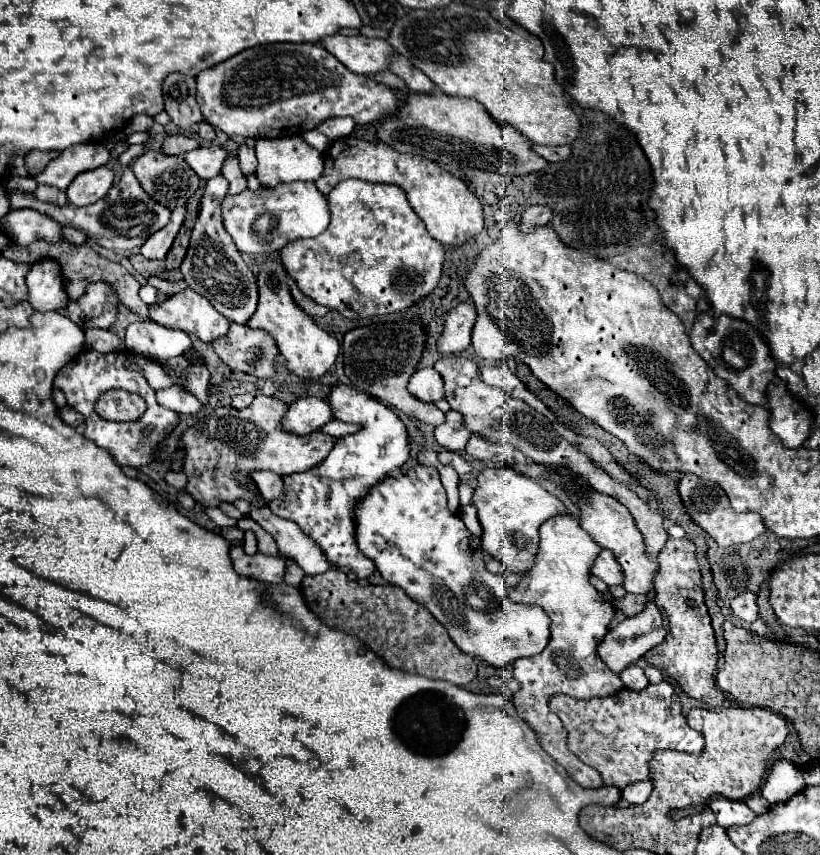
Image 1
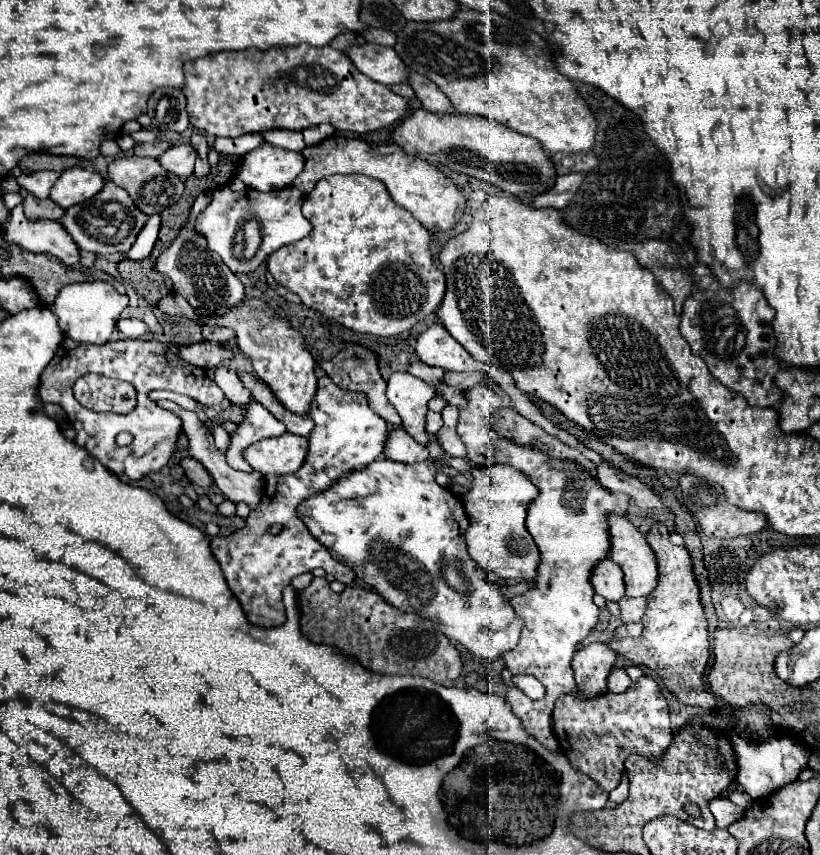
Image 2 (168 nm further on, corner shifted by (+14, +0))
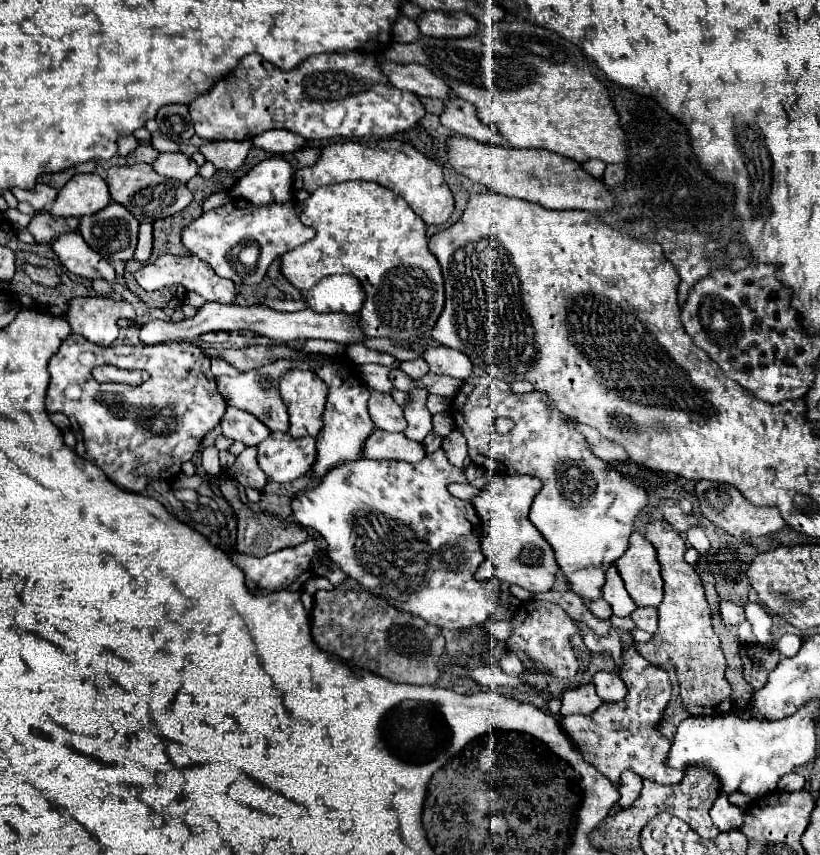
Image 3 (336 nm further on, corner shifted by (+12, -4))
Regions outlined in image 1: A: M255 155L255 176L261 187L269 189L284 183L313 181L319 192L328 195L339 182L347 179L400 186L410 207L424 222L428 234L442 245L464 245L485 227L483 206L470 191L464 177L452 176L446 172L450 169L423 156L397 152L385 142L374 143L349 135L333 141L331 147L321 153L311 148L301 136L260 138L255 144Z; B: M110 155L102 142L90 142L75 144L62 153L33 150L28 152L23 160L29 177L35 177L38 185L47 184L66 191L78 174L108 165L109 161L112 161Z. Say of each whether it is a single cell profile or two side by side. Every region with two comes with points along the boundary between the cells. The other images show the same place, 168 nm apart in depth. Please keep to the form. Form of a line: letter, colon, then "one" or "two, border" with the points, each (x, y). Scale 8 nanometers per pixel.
A: two, border (323, 153), (321, 174), (313, 181)
B: two, border (61, 153), (51, 160), (35, 177)

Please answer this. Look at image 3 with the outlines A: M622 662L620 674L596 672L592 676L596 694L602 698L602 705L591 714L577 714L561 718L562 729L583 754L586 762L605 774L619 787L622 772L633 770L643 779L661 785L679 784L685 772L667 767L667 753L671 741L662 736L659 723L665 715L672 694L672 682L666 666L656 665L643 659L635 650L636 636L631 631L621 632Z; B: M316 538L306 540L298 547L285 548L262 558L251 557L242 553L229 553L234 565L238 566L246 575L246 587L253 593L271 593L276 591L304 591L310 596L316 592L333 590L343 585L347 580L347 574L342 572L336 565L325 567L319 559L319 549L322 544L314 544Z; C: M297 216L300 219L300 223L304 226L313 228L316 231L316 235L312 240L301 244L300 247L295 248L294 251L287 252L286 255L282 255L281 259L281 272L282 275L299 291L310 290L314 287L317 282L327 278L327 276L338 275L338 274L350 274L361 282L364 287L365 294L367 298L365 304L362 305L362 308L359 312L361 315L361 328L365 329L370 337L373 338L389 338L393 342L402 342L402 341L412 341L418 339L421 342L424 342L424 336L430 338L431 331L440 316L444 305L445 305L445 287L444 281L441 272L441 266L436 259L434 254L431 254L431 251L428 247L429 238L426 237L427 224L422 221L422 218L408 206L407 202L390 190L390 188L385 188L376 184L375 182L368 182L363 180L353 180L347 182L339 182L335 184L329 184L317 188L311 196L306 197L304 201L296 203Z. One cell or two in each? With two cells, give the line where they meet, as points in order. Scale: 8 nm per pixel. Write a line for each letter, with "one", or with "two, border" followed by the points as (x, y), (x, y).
A: two, border (619, 674), (626, 689), (625, 693), (617, 701), (603, 702)
B: two, border (335, 587), (322, 575), (312, 575), (301, 586), (301, 590)
C: one

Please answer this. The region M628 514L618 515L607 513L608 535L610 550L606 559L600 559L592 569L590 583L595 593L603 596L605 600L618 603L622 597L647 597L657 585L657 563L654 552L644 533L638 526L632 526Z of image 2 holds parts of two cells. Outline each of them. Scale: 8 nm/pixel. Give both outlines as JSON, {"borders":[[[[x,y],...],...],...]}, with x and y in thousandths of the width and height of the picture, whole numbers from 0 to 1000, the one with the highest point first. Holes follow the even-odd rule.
{"borders":[[[[740,600],[738,602],[744,630],[744,643],[740,653],[750,657],[760,669],[762,698],[789,698],[791,692],[795,692],[795,689],[801,684],[800,653],[790,633],[787,630],[785,623],[780,621],[778,615],[773,618],[766,605],[766,601]]],[[[739,653],[732,654],[722,665],[720,682],[726,694],[735,697],[738,702],[754,705],[762,698],[762,683],[760,669],[750,657]]]]}

